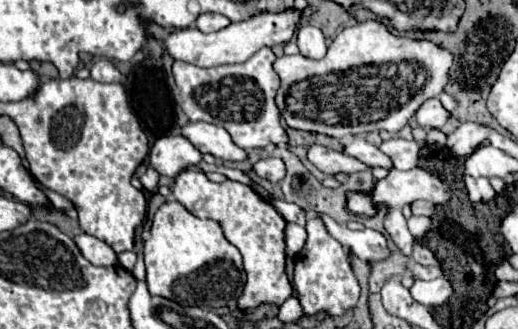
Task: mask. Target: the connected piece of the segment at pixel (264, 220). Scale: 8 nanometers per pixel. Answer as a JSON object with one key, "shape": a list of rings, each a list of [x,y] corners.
{"shape":[[[185,169],[177,175],[173,185],[173,197],[193,215],[201,219],[215,219],[221,223],[223,233],[229,243],[233,243],[241,255],[247,271],[247,285],[239,299],[241,309],[255,309],[261,303],[283,303],[291,297],[291,283],[285,275],[285,219],[267,203],[261,195],[257,195],[249,185],[237,181],[213,183],[207,175],[199,171]]]}

